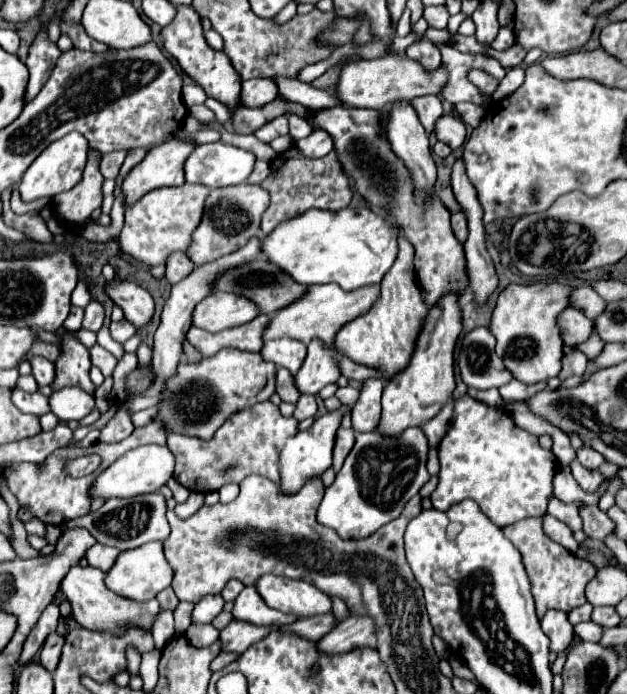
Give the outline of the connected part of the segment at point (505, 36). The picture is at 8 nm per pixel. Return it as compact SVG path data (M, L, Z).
M501 27L501 29L499 29L499 35L497 35L495 41L491 43L491 47L493 47L493 49L507 49L507 47L513 45L513 41L515 41L513 31L507 29L507 27Z

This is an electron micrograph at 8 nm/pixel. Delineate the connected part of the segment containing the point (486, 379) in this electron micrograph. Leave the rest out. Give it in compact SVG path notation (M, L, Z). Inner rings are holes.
M475 327L463 337L457 367L463 383L475 389L501 387L501 383L513 379L495 355L495 337L487 327Z

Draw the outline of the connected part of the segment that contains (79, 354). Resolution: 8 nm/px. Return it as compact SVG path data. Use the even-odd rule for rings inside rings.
M67 333L63 339L63 353L55 361L55 379L51 383L51 389L63 389L69 385L77 385L85 389L87 393L95 391L95 385L89 379L91 359L85 345L81 345L71 333Z

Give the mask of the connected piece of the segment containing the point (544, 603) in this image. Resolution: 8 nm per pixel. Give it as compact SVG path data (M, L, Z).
M529 517L519 523L513 523L511 527L505 527L503 533L523 555L523 565L533 585L533 599L535 599L539 617L543 617L547 609L559 609L569 613L587 601L585 585L595 577L597 573L595 567L591 567L589 563L583 563L579 557L569 553L563 545L547 537L543 533L543 521L539 517Z

